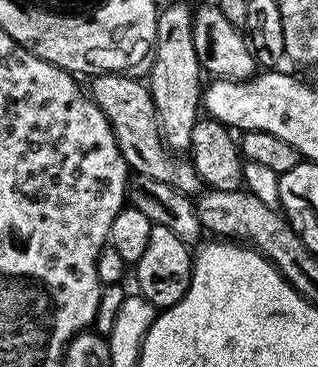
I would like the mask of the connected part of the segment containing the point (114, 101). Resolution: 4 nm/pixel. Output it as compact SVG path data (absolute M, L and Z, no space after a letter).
M104 74L94 77L90 81L91 88L89 87L89 95L105 114L128 169L157 182L167 183L190 198L198 197L205 188L203 179L191 165L190 159L173 154L164 144L163 135L159 132L159 119L153 106L151 89L144 81L142 84L133 77L131 74Z

